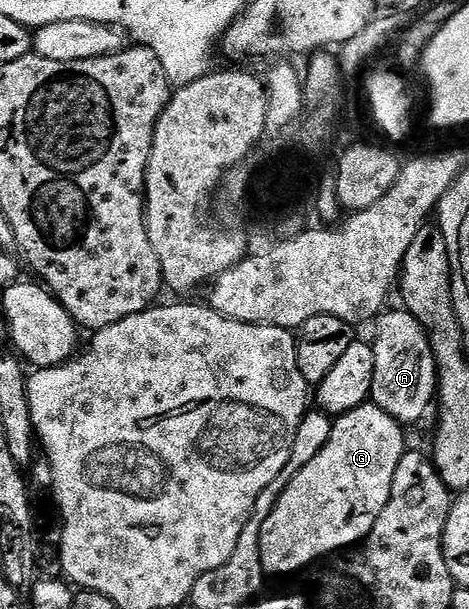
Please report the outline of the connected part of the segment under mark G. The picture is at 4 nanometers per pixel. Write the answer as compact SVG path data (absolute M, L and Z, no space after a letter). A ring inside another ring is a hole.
M371 402L359 404L354 410L335 417L326 446L322 446L310 463L294 474L290 486L286 486L278 502L274 502L270 518L262 522L260 557L269 577L292 576L300 571L303 573L317 562L364 542L374 530L382 510L386 510L386 502L390 502L394 470L398 470L398 462L406 451L403 431L405 429L400 421Z

